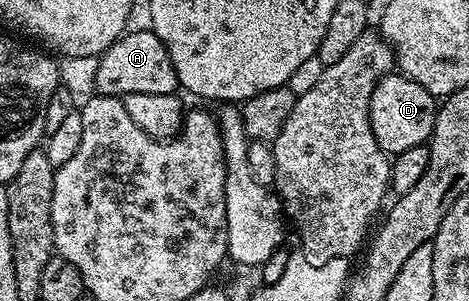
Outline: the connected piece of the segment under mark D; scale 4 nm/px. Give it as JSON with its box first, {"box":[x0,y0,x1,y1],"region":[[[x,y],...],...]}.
{"box":[369,72,437,156],"region":[[[398,72],[385,75],[373,88],[369,104],[369,116],[377,144],[387,155],[394,156],[405,152],[408,148],[417,148],[430,143],[431,133],[435,127],[436,109],[437,100],[412,78]]]}

